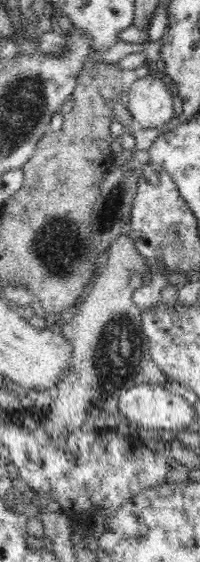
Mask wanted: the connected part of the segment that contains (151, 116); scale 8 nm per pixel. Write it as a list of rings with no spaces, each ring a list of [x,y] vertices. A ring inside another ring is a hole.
[[[150,74],[145,77],[138,78],[130,87],[128,96],[128,110],[134,118],[136,127],[157,128],[165,130],[176,122],[174,116],[174,108],[172,107],[172,94],[165,85],[166,79],[154,79]]]

